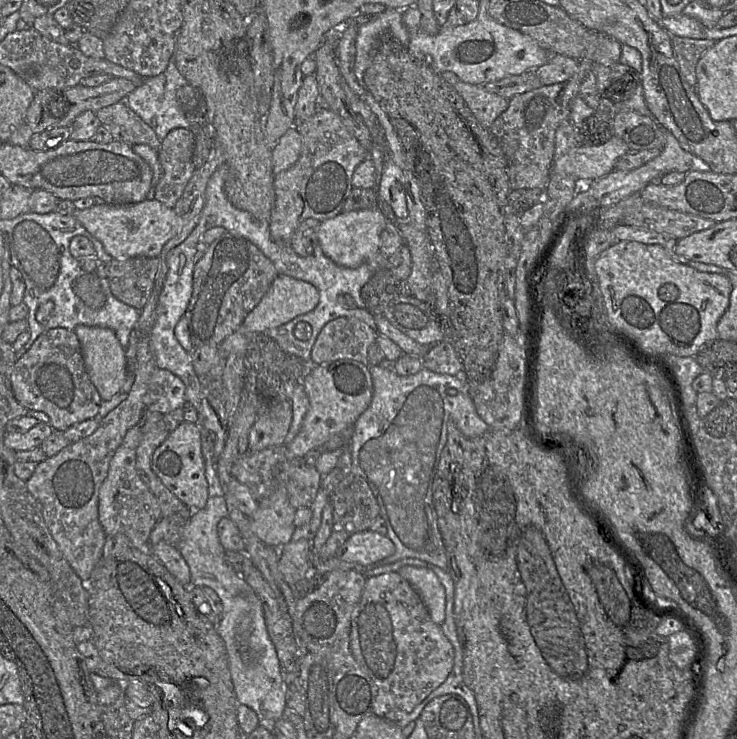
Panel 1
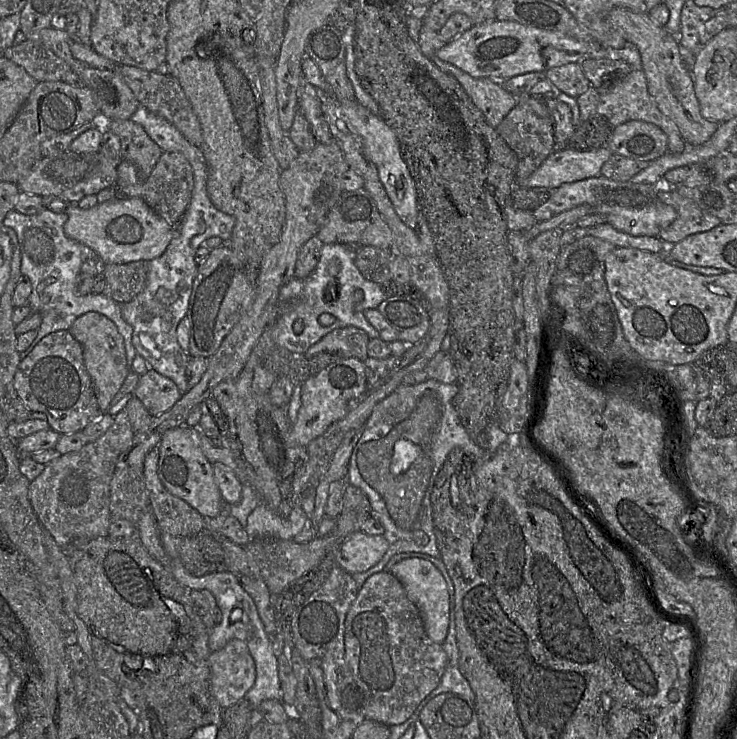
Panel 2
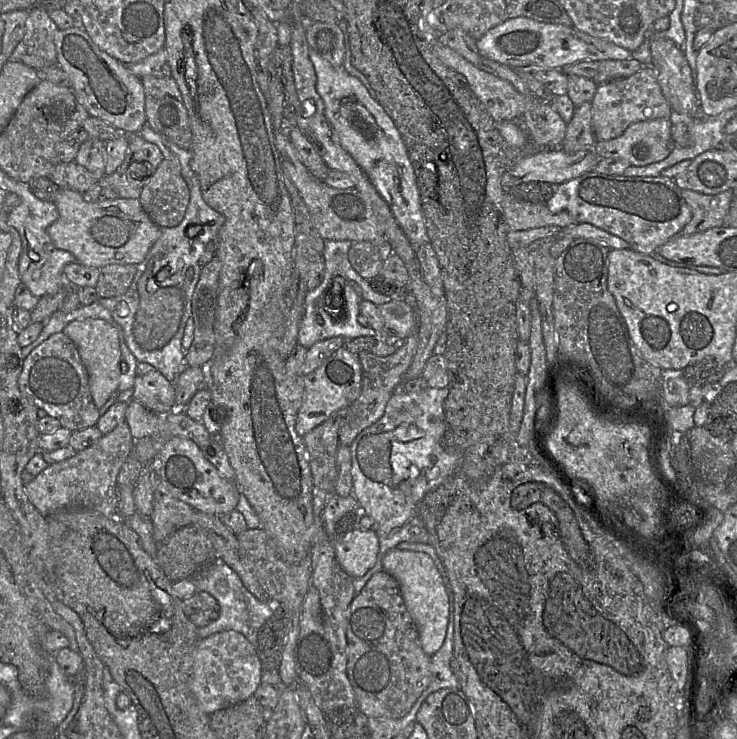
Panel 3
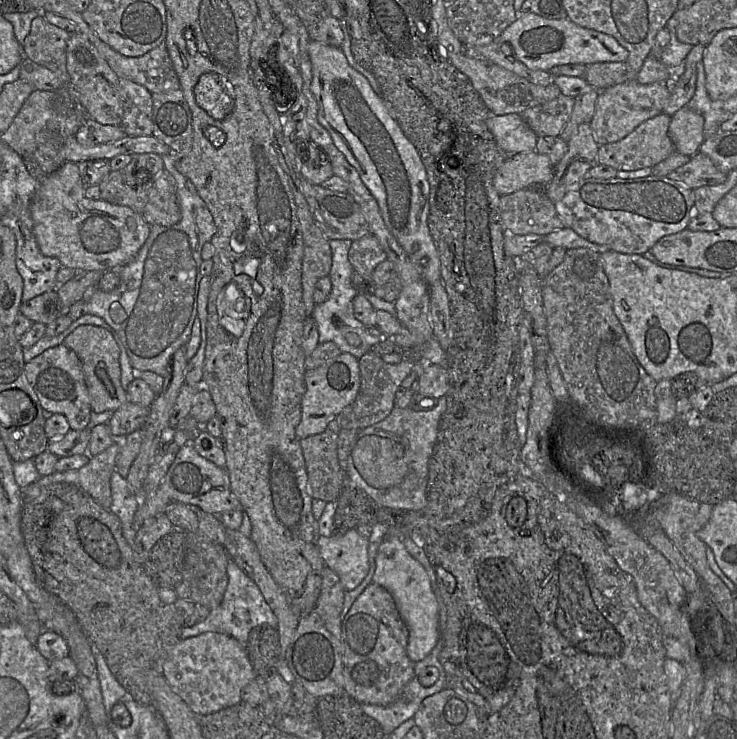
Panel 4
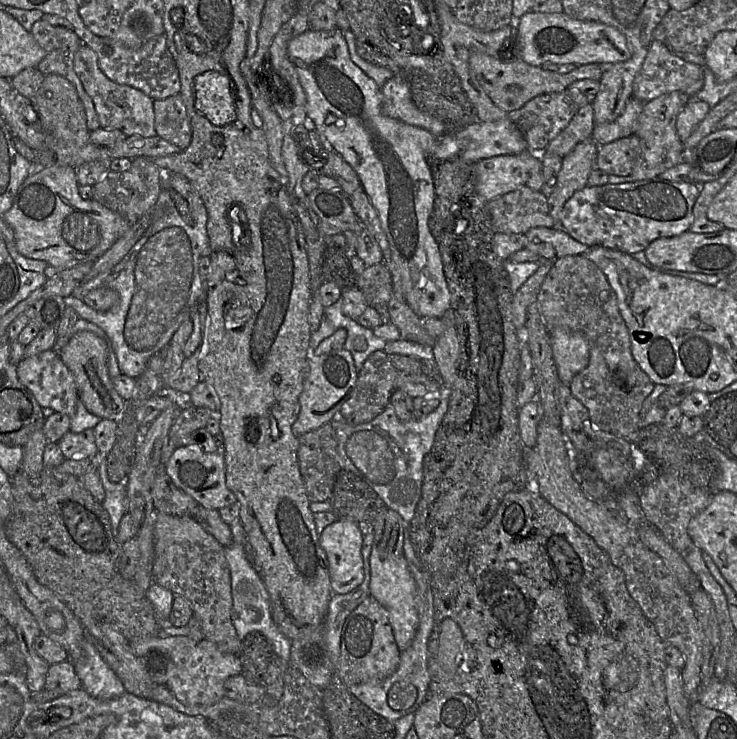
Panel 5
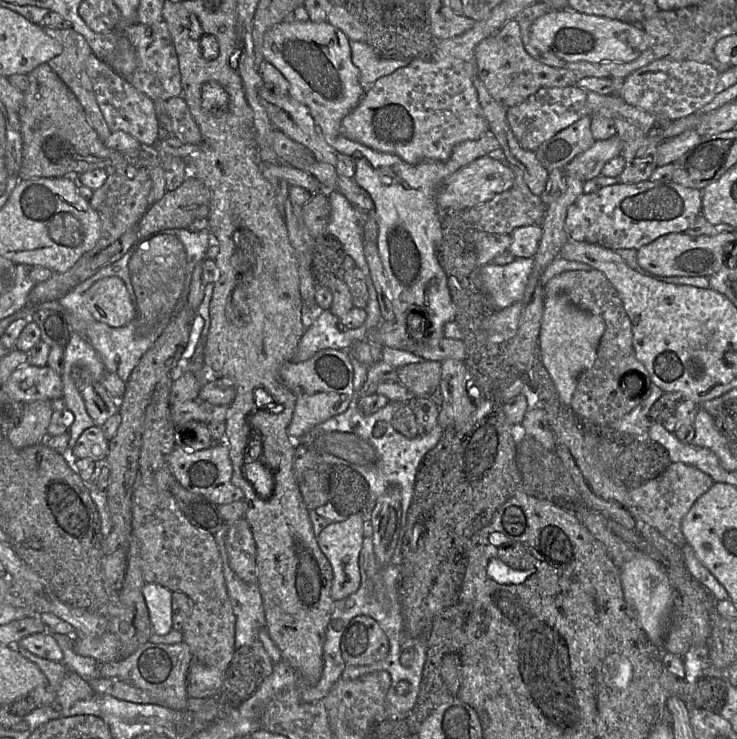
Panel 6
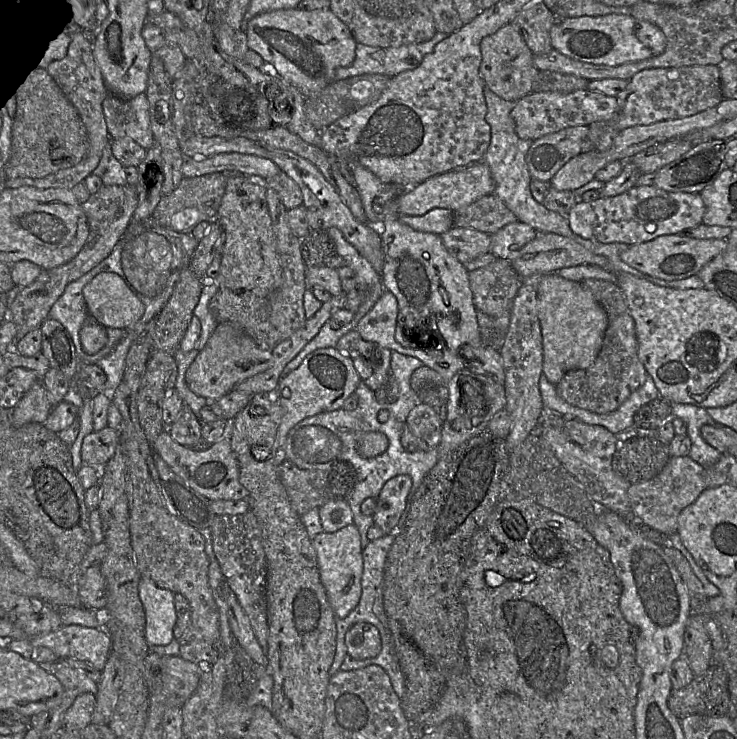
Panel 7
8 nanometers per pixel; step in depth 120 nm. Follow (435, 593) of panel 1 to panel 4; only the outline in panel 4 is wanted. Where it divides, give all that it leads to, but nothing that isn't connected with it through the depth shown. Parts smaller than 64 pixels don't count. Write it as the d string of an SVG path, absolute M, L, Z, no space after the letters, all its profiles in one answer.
M386 536L376 556L373 582L386 588L394 598L408 631L407 654L415 663L423 660L436 646L439 638L439 605L429 576L423 566L406 550L402 536Z

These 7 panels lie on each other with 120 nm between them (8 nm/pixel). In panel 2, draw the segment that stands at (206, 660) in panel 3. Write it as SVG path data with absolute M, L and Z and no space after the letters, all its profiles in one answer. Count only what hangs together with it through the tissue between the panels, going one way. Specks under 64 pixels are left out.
M230 640L209 657L210 690L224 710L244 699L255 682L256 669L247 644Z

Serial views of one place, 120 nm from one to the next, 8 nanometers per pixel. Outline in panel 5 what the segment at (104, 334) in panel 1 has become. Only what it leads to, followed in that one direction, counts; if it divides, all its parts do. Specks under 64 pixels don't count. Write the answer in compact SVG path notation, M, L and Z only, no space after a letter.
M80 331L69 339L59 355L73 375L79 399L87 410L101 419L118 419L127 402L116 392L109 376L107 342L93 332Z

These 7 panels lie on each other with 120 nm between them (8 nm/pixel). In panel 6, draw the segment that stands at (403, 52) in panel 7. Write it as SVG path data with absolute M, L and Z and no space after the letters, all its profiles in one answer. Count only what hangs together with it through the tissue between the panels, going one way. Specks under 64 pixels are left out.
M350 39L349 45L352 63L360 71L360 82L365 91L370 89L379 78L407 66L412 60L382 58L366 42Z

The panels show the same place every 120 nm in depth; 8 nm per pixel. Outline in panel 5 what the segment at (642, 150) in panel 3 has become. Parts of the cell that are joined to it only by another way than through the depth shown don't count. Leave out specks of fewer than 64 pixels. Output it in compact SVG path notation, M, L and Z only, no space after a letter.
M635 134L599 145L595 168L599 168L609 175L629 176L640 151L640 139Z

